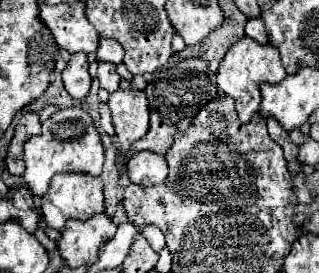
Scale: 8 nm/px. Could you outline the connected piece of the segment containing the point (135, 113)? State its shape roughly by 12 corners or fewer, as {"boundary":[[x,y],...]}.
{"boundary":[[118,90],[108,108],[122,150],[148,132],[140,90]]}

